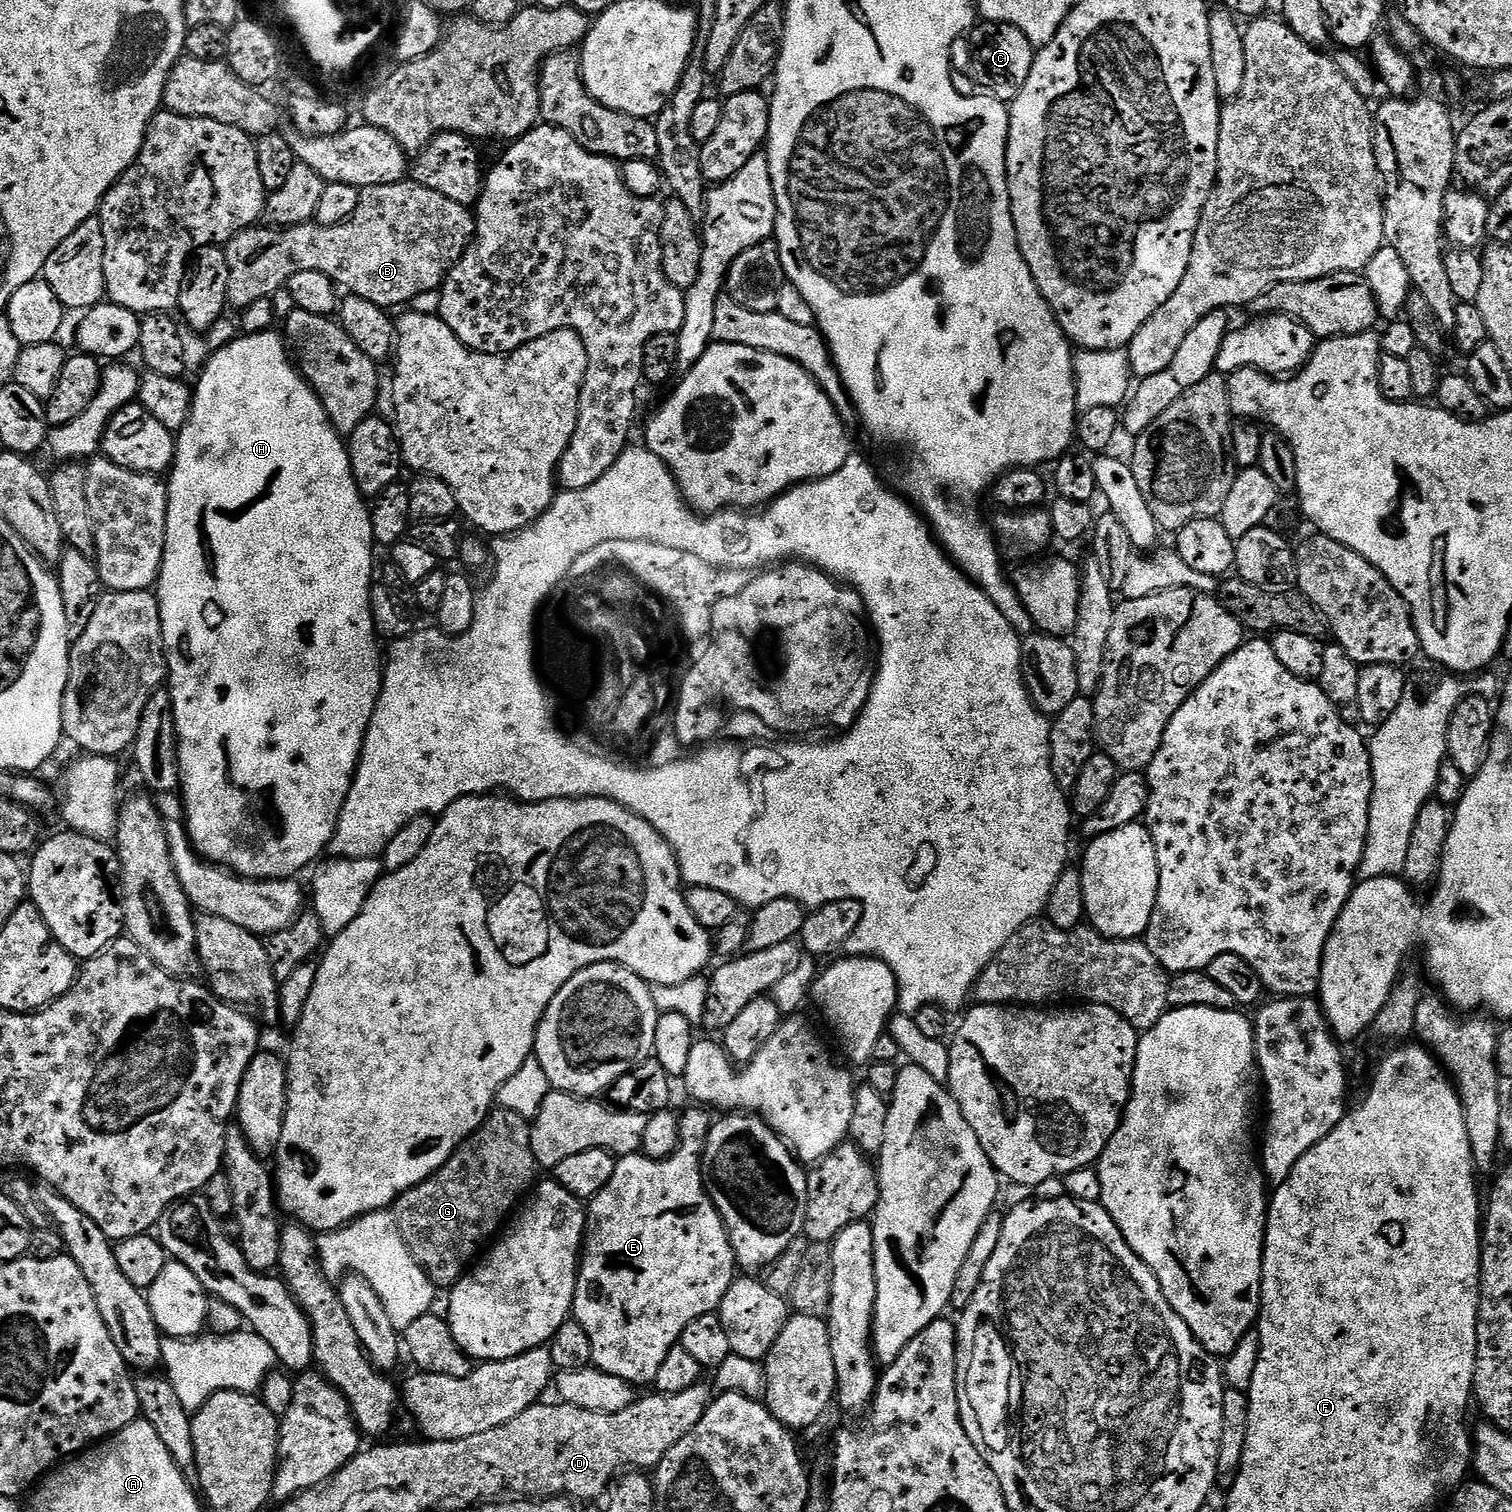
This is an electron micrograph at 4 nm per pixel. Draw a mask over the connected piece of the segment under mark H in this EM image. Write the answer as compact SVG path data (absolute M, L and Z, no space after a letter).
M275 331L259 332L253 336L244 334L237 338L233 344L226 345L208 359L208 364L203 372L199 373L194 384L194 397L192 399L192 413L186 426L176 436L176 457L167 477L168 486L168 521L166 522L166 550L164 561L160 567L158 581L158 599L160 602L160 621L164 635L164 652L168 655L168 678L172 701L174 702L174 718L176 719L176 737L178 738L178 758L180 759L180 787L184 792L184 816L188 830L188 839L192 847L204 857L205 860L231 868L238 876L246 876L249 880L287 880L295 877L304 867L315 865L325 855L328 844L332 841L334 830L338 826L338 818L342 814L342 806L350 794L352 779L356 777L356 767L360 761L360 751L366 738L366 730L372 721L380 691L384 688L385 665L382 663L382 648L378 643L374 618L370 610L372 597L372 514L366 498L358 490L354 482L354 474L348 457L348 446L345 437L337 432L336 427L330 422L322 402L317 398L316 392L309 386L307 380L300 375L297 365L290 359L289 349L285 341L276 337Z

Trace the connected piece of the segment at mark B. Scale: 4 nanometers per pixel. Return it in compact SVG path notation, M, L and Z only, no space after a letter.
M415 182L370 186L361 191L355 210L337 224L309 222L289 228L253 226L233 236L226 245L230 262L228 303L233 309L242 310L254 302L271 298L287 285L290 278L294 278L294 274L322 266L328 277L351 295L361 296L380 308L396 310L399 304L411 305L412 300L418 298L418 294L426 294L426 290L439 289L448 277L448 271L463 258L475 234L473 213L458 202L450 202L450 198L438 194L438 190L430 190Z

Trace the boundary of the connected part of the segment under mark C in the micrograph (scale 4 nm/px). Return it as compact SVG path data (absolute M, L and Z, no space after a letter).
M993 20L977 23L967 33L968 48L972 51L972 68L976 71L976 80L987 95L1001 101L1011 102L1026 86L1030 70L1034 66L1037 49L1032 47L1030 38L1018 30L1018 26L999 24Z

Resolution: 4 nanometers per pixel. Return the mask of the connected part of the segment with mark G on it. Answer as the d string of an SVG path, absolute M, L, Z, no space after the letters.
M497 1107L434 1175L397 1198L396 1225L433 1284L457 1284L537 1183L538 1165L530 1146L531 1133L532 1125L522 1114Z

